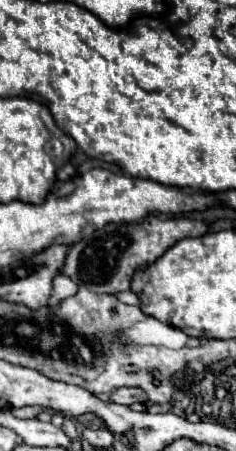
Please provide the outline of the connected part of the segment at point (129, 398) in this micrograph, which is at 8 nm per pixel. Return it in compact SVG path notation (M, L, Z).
M121 387L121 389L115 389L115 391L111 393L109 401L119 403L119 405L131 405L131 403L135 403L135 401L145 403L145 401L147 401L147 395L145 395L145 391L141 391L139 387Z

